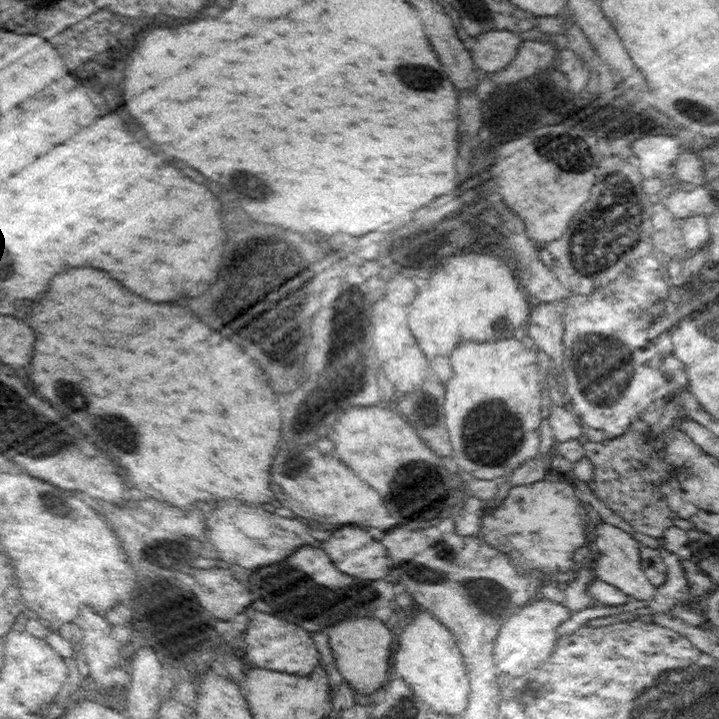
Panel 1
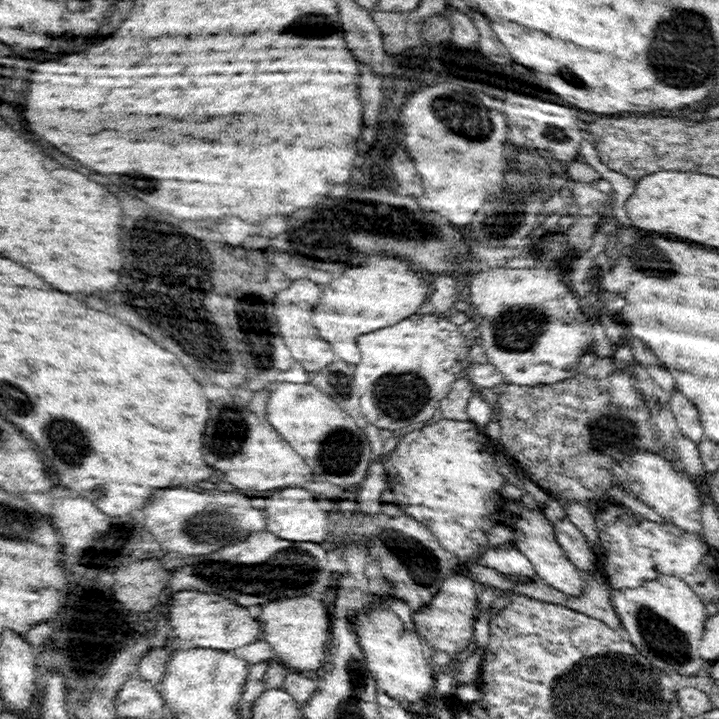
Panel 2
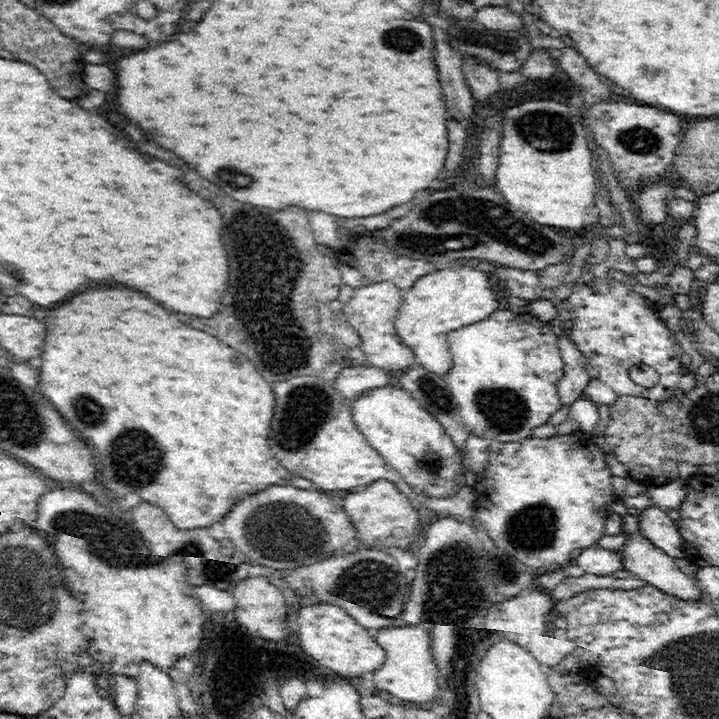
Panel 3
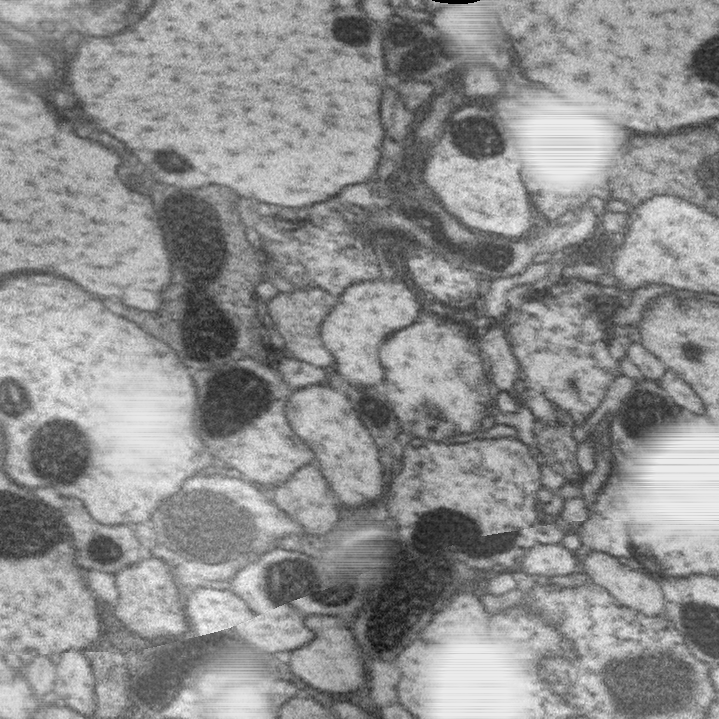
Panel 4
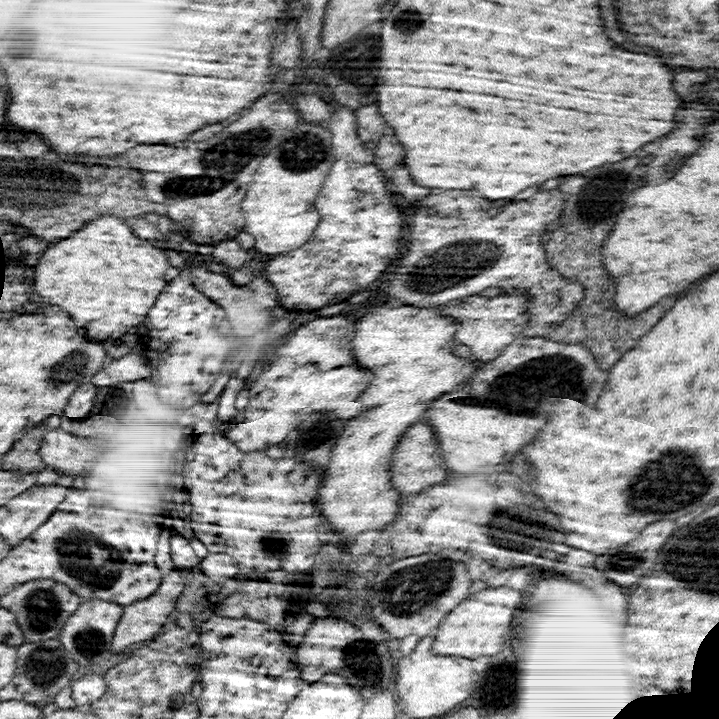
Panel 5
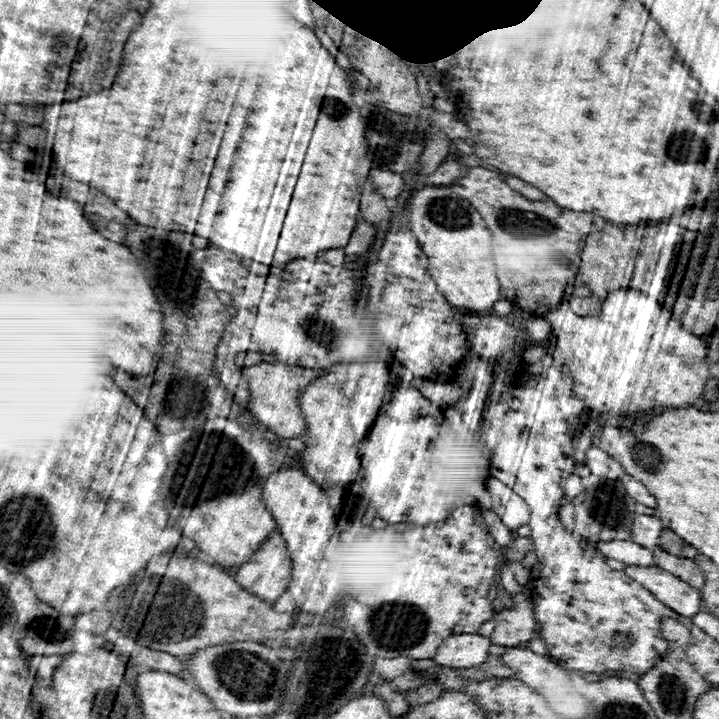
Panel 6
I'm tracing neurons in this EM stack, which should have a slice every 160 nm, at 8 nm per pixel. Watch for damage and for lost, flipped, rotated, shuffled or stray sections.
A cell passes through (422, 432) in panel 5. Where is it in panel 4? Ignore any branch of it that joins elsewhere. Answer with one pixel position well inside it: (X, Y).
(307, 497)

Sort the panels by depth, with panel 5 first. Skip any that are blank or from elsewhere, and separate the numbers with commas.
5, 6, 4, 3, 2, 1

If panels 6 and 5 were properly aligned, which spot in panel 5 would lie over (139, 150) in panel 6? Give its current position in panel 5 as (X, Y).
(599, 102)

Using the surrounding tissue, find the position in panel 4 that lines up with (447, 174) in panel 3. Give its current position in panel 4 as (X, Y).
(385, 173)

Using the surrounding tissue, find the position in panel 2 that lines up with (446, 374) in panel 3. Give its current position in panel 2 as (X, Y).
(356, 374)

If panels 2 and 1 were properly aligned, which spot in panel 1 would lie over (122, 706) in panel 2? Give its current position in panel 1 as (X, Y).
(212, 716)

